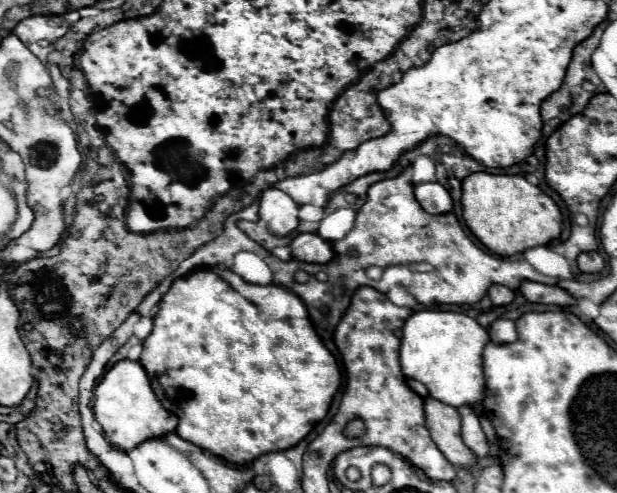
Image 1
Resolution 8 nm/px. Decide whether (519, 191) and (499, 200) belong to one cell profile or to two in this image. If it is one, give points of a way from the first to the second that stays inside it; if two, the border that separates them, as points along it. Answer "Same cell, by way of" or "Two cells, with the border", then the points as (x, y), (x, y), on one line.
Same cell, by way of (509, 192)

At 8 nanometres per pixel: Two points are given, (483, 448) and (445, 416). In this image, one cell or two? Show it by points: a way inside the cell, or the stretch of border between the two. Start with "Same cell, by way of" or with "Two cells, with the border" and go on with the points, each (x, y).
Two cells, with the border (458, 408), (462, 421), (461, 429), (459, 429), (460, 436), (463, 443), (476, 455), (476, 458)

